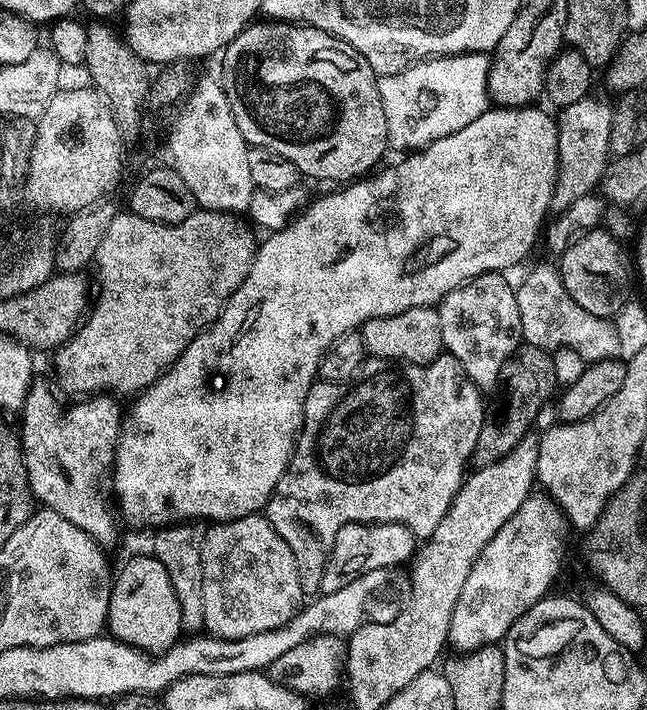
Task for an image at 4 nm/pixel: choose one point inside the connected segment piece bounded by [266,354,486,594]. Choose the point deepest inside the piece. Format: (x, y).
(392, 445)

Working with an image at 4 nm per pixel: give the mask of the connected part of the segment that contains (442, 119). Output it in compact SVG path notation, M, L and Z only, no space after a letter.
M462 52L459 56L437 56L412 64L398 74L381 76L378 79L378 94L382 98L382 110L386 110L388 143L393 149L422 150L438 138L446 138L462 126L470 126L490 107L488 95L488 68L490 60L483 52Z

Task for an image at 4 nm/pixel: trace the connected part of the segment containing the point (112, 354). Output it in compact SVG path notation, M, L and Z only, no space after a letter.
M121 210L114 218L114 222L110 222L106 234L102 234L102 243L98 245L98 254L94 254L92 259L94 269L96 268L94 299L91 301L82 323L72 333L72 336L55 349L54 355L56 357L53 358L52 364L56 367L56 376L60 379L61 386L68 392L90 392L86 394L112 394L108 392L117 392L120 396L131 396L132 398L149 388L163 372L167 372L175 364L177 356L184 353L186 346L190 346L194 337L217 320L220 311L223 310L228 299L234 294L234 290L238 290L238 286L242 286L246 274L250 274L250 266L252 259L256 256L258 240L257 237L252 237L253 229L251 227L248 229L236 220L239 219L227 213L197 210L190 214L190 218L186 218L177 224L155 224L130 210Z

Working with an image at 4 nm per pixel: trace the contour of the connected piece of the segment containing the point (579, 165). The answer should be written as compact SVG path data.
M589 94L570 106L559 109L558 152L560 166L556 175L554 204L557 209L568 208L570 202L597 191L604 179L604 172L610 163L610 128L613 105L599 100L596 94Z

